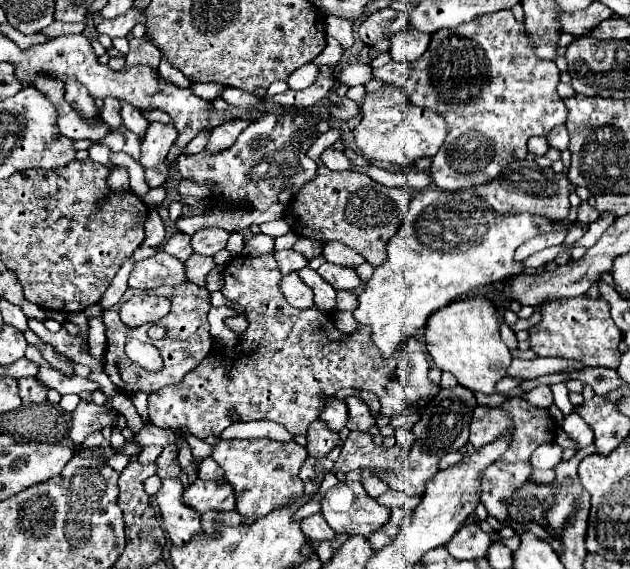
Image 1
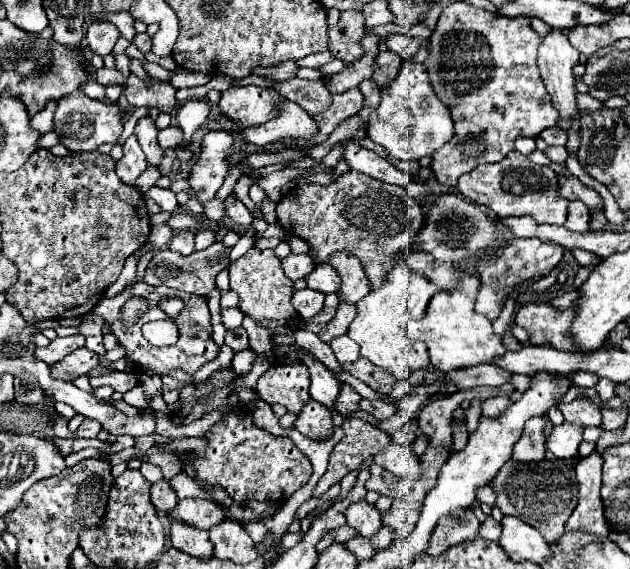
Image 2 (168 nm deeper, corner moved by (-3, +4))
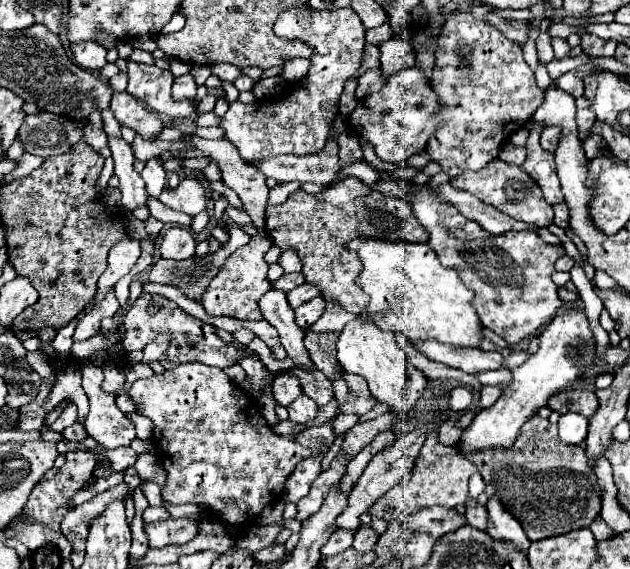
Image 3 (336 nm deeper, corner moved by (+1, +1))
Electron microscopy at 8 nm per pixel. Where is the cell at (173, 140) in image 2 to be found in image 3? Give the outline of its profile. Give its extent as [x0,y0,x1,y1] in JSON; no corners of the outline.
[184,136,268,232]

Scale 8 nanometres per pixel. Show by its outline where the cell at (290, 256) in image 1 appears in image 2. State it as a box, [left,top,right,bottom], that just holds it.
[282,253,316,281]

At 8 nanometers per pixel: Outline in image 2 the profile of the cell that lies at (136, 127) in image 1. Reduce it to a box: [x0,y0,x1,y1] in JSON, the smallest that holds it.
[134,115,164,167]

